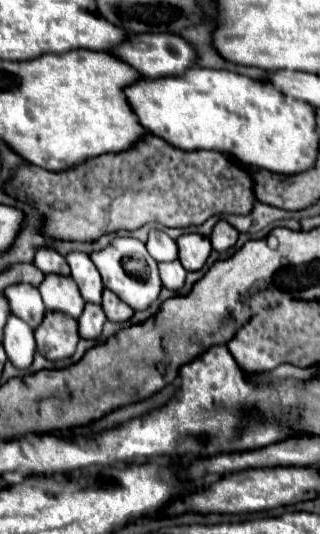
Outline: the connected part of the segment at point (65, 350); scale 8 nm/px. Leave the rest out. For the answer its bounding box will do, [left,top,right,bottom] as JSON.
[34,312,80,360]

